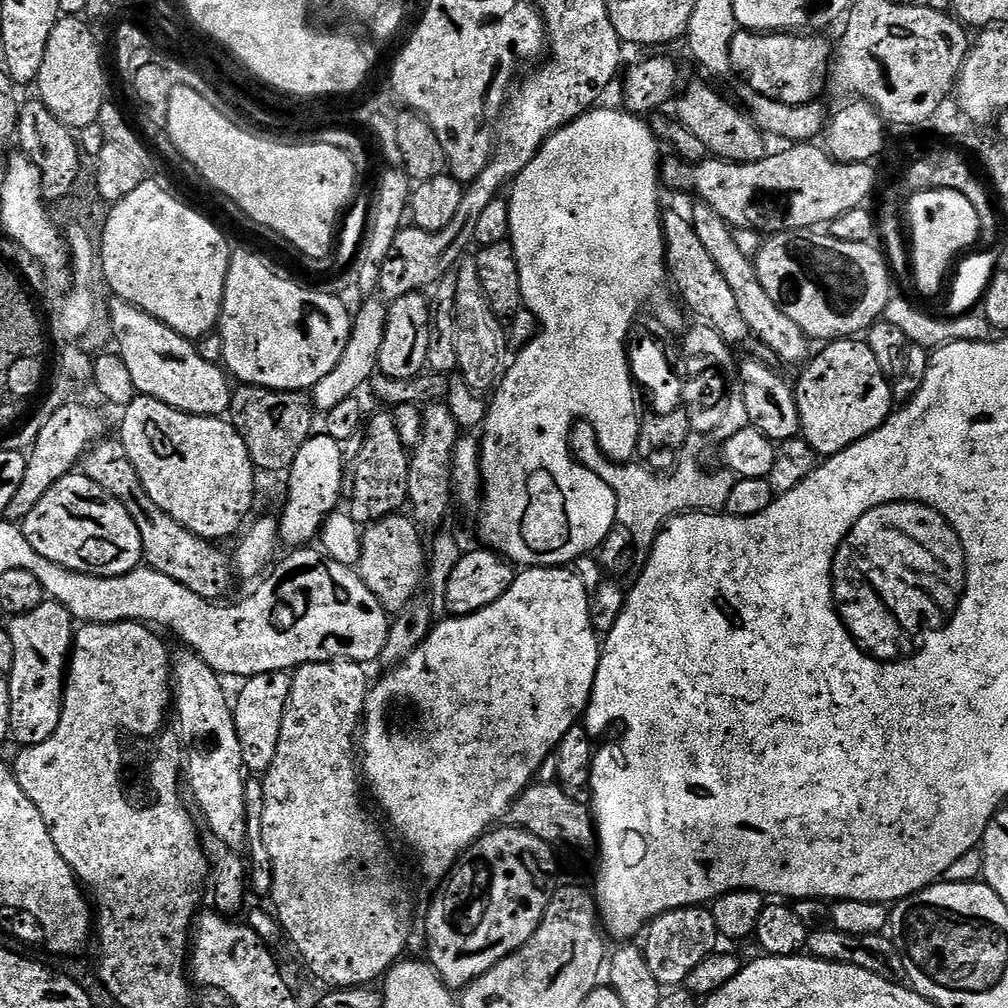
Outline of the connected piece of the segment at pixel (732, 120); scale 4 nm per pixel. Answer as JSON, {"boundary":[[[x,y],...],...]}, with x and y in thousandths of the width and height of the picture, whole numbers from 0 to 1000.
{"boundary":[[[694,79],[685,83],[683,81],[678,88],[678,93],[679,97],[675,99],[673,97],[670,100],[670,103],[672,102],[671,117],[687,133],[695,138],[696,143],[700,145],[707,156],[733,163],[744,163],[761,154],[761,136],[743,112],[734,111],[726,102],[720,100],[714,92]]]}

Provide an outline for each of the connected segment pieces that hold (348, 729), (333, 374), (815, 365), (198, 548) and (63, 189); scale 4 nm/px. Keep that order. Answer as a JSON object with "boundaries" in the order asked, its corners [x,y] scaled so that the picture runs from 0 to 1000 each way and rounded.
{"boundaries":[[[[324,655],[323,657],[312,657],[311,659],[302,659],[298,663],[293,664],[289,668],[290,672],[290,684],[288,685],[288,692],[286,693],[286,699],[284,700],[284,708],[280,712],[280,728],[276,732],[276,748],[272,748],[272,756],[266,761],[265,766],[261,767],[260,777],[262,780],[262,803],[260,804],[260,831],[257,836],[264,839],[264,847],[266,848],[266,856],[270,863],[270,884],[268,886],[268,892],[274,896],[272,900],[272,908],[278,915],[278,919],[283,930],[287,929],[290,932],[292,939],[298,943],[300,951],[306,955],[306,960],[314,968],[317,972],[322,972],[323,975],[329,976],[330,981],[336,982],[338,980],[353,980],[356,978],[365,978],[370,974],[368,972],[376,973],[378,969],[384,965],[385,961],[398,951],[402,947],[401,939],[405,937],[405,932],[409,929],[409,885],[405,882],[405,877],[401,874],[401,869],[397,866],[395,858],[389,854],[389,845],[385,842],[385,833],[381,830],[381,825],[375,818],[369,814],[367,807],[361,803],[361,794],[357,791],[357,778],[359,782],[359,766],[355,761],[355,727],[359,722],[359,715],[361,712],[361,696],[365,692],[367,686],[367,674],[365,675],[366,664],[362,660],[351,657],[350,655]]],[[[365,296],[361,300],[357,307],[352,307],[349,330],[339,355],[335,355],[335,363],[331,363],[331,367],[327,367],[327,371],[323,371],[323,375],[319,375],[319,379],[315,379],[308,387],[311,402],[318,410],[322,411],[340,397],[352,394],[357,389],[356,385],[360,386],[375,369],[373,356],[379,347],[379,335],[383,331],[385,302],[377,296]]],[[[834,335],[818,340],[814,345],[817,346],[797,362],[798,370],[794,378],[789,379],[788,388],[797,437],[807,444],[811,453],[820,454],[839,446],[847,438],[875,424],[887,408],[887,398],[883,377],[877,373],[875,363],[871,363],[867,349],[856,336]]],[[[117,435],[100,436],[85,448],[81,454],[81,464],[85,472],[97,478],[107,489],[113,490],[126,504],[138,530],[140,530],[140,546],[142,559],[148,563],[157,565],[157,569],[165,569],[165,573],[173,573],[173,577],[181,577],[192,589],[205,595],[221,596],[222,591],[230,583],[232,572],[232,556],[211,537],[201,536],[196,530],[185,526],[175,515],[165,510],[150,494],[141,476],[137,473],[133,460],[129,458],[125,444]]],[[[39,97],[23,100],[18,124],[18,143],[25,154],[31,157],[34,165],[42,173],[42,185],[45,195],[49,199],[63,199],[67,189],[73,185],[75,172],[81,167],[81,148],[73,134],[72,128],[67,127],[50,110]]]]}

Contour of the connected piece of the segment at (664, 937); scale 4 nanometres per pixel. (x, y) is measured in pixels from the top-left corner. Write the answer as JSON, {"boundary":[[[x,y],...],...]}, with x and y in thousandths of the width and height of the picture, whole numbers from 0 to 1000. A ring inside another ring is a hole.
{"boundary":[[[698,899],[665,903],[646,914],[638,929],[637,939],[641,954],[645,958],[645,966],[649,966],[649,970],[657,978],[678,977],[685,962],[688,962],[688,958],[696,954],[696,950],[700,950],[712,940],[710,916],[705,904]]]}

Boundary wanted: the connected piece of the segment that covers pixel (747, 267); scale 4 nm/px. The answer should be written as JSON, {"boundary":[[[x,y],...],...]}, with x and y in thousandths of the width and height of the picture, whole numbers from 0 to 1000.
{"boundary":[[[690,200],[688,203],[687,210],[685,210],[687,224],[691,229],[694,239],[700,244],[701,251],[711,261],[717,276],[720,276],[721,283],[726,287],[731,307],[734,313],[740,317],[745,332],[751,338],[766,345],[774,359],[797,362],[804,353],[804,348],[802,349],[804,334],[798,330],[796,323],[792,323],[783,313],[776,312],[772,300],[768,300],[768,296],[764,296],[764,292],[756,288],[756,280],[750,271],[747,255],[737,250],[732,244],[730,230],[726,223],[721,222],[704,203],[697,200]]]}

